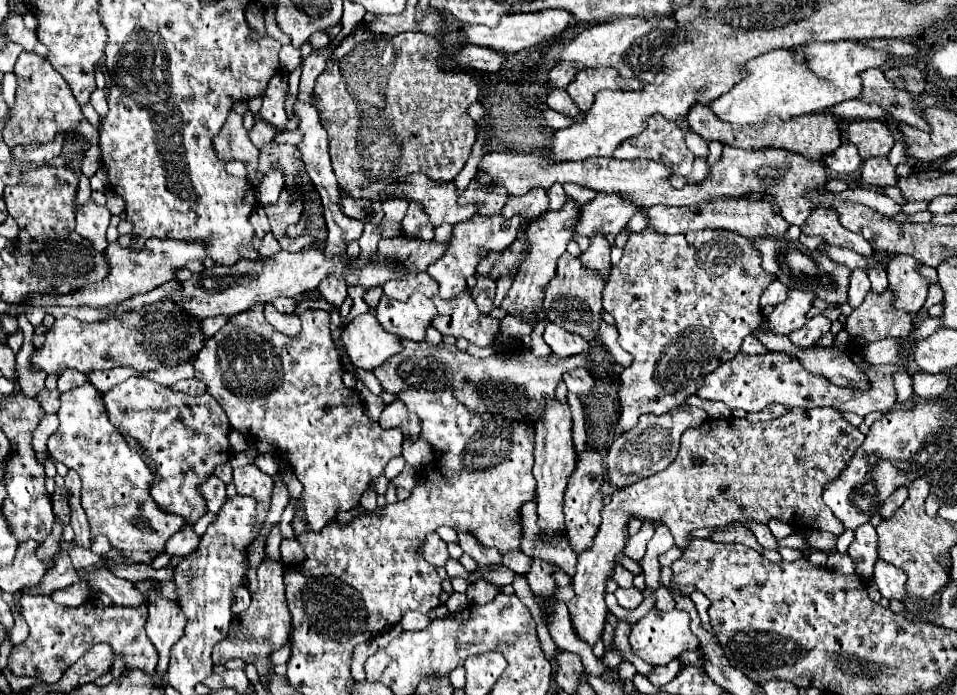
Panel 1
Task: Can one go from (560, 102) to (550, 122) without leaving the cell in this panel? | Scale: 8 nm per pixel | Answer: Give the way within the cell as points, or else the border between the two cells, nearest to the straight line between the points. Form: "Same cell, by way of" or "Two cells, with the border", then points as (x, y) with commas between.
Two cells, with the border (547, 108), (555, 110), (555, 112), (559, 112), (559, 114), (563, 114), (563, 116), (568, 117), (577, 117), (580, 116), (582, 113)

